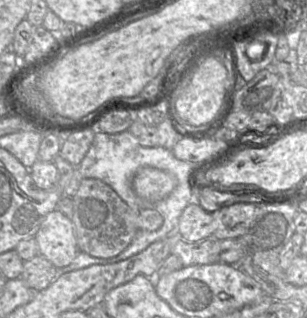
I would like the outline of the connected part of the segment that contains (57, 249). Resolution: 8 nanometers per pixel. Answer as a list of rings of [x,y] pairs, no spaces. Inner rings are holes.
[[[58,210],[51,211],[34,236],[39,255],[57,269],[71,264],[79,252],[72,220]]]

